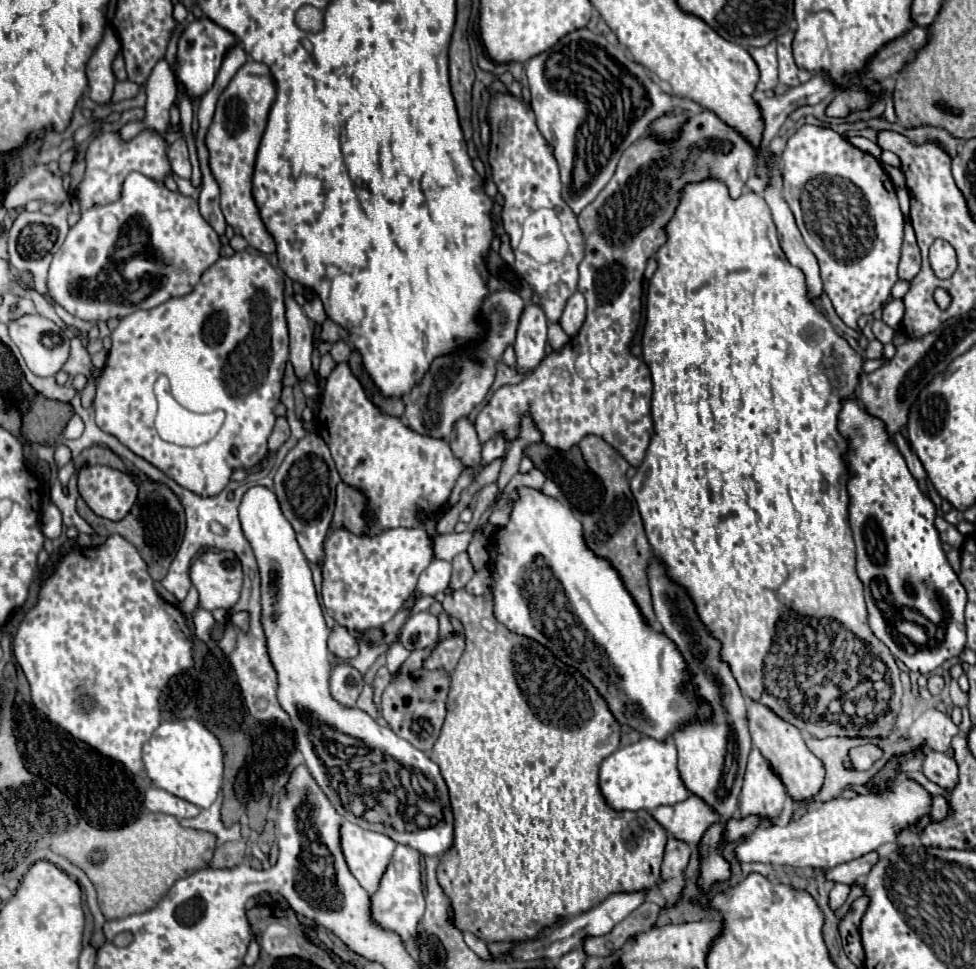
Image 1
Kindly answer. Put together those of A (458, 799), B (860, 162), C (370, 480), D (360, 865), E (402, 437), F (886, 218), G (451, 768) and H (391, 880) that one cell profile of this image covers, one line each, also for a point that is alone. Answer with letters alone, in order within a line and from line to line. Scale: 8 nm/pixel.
A G
B F
C E
D
H

